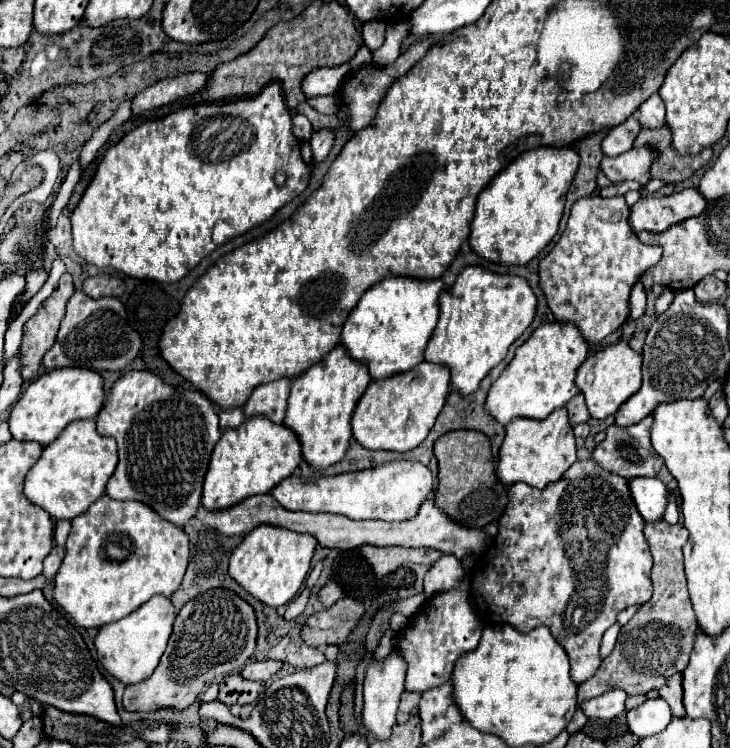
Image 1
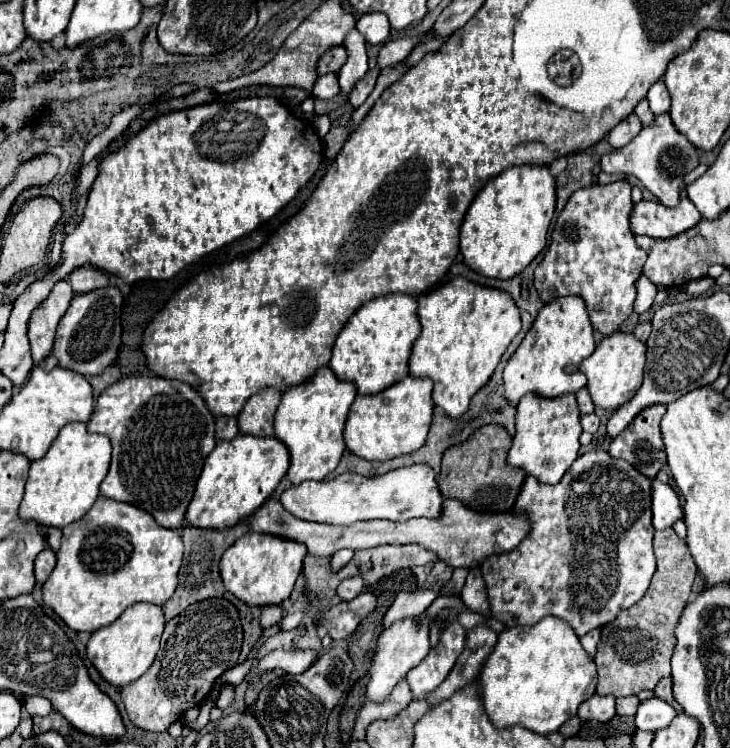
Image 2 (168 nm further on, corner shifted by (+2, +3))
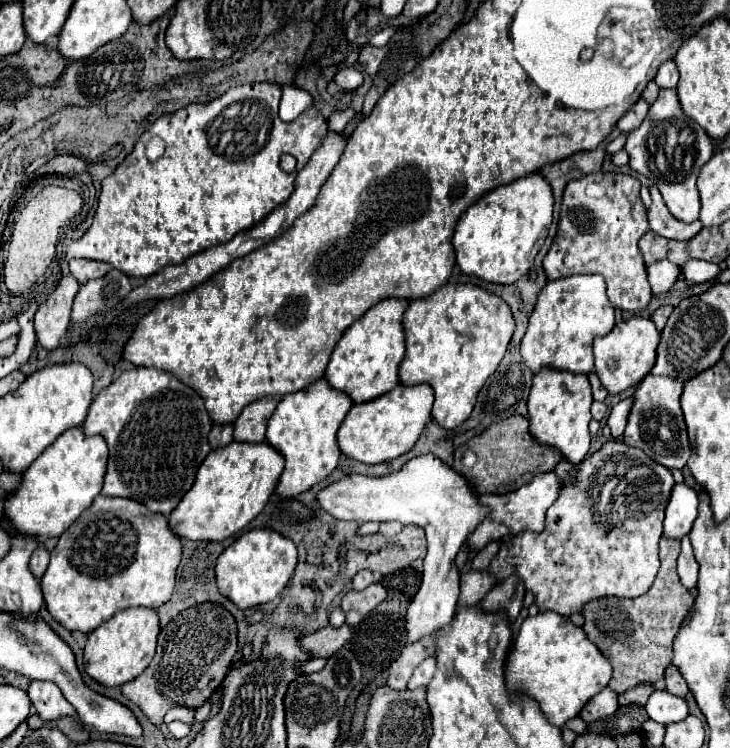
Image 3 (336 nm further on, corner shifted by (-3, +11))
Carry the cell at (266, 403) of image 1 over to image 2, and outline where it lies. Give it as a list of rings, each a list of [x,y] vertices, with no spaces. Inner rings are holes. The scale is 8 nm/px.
[[[262,389],[252,395],[238,415],[238,429],[244,435],[270,437],[274,433],[274,413],[280,403],[280,393],[276,389]]]

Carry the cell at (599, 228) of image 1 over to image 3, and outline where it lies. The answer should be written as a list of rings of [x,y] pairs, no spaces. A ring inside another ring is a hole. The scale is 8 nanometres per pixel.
[[[605,171],[567,183],[559,215],[559,229],[549,253],[543,259],[547,281],[599,273],[607,283],[607,297],[613,309],[641,311],[647,307],[651,287],[637,243],[639,237],[649,231],[649,225],[639,187],[641,183],[633,175]]]

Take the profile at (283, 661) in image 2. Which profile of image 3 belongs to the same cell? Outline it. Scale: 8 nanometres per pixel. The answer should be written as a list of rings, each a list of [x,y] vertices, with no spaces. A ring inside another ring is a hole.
[[[327,625],[325,629],[319,629],[311,635],[305,635],[301,641],[299,641],[299,647],[311,657],[311,659],[317,659],[317,657],[331,657],[331,653],[335,653],[337,649],[341,649],[347,639],[351,637],[351,629],[347,625],[341,625],[339,629],[333,629],[331,625]]]

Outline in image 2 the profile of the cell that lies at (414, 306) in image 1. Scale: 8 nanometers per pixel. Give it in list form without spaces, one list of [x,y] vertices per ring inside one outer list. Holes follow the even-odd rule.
[[[390,293],[362,305],[336,339],[334,353],[328,363],[334,375],[340,381],[354,383],[358,395],[374,395],[402,381],[408,375],[408,357],[412,345],[420,335],[416,305],[416,297],[402,293]]]

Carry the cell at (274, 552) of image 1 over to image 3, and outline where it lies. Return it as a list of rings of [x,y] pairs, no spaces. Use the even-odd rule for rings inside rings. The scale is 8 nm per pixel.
[[[251,529],[219,555],[215,575],[223,595],[227,595],[239,609],[251,609],[273,601],[291,581],[295,567],[297,547],[289,537],[275,529]]]

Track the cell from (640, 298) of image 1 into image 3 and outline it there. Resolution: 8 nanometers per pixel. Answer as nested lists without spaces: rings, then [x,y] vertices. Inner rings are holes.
[[[657,261],[657,263],[649,265],[647,275],[649,275],[653,295],[667,293],[671,289],[671,285],[677,281],[679,273],[681,273],[681,269],[677,265],[673,265],[671,261]]]

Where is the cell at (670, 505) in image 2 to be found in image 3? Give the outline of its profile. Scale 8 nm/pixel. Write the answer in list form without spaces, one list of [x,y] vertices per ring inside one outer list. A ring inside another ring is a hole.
[[[685,483],[673,485],[671,497],[665,509],[663,535],[675,537],[675,539],[685,537],[691,531],[693,521],[697,517],[697,505],[699,505],[699,497],[691,487],[687,487]]]

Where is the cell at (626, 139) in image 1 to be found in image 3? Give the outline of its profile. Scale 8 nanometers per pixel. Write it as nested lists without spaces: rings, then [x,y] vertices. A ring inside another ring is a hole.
[[[639,99],[639,101],[619,119],[617,127],[619,127],[623,133],[631,133],[631,131],[633,131],[635,127],[639,127],[639,123],[645,119],[647,111],[649,111],[649,105],[647,105],[643,99]]]

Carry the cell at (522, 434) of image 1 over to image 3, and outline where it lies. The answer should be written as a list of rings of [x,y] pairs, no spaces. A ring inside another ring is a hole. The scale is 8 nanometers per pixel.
[[[539,373],[539,377],[533,377],[533,387],[527,399],[531,437],[539,445],[559,451],[571,465],[579,465],[589,453],[591,403],[591,385],[585,375],[571,377],[571,373]]]

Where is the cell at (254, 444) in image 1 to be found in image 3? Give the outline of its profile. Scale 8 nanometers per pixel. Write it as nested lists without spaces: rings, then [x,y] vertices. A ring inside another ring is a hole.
[[[231,441],[223,449],[213,449],[199,467],[195,485],[183,497],[179,509],[171,513],[171,529],[191,541],[223,541],[231,537],[263,511],[283,469],[285,457],[267,441],[257,445]]]

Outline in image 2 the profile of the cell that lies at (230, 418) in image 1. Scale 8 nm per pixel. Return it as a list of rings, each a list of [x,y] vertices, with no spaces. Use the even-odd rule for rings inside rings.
[[[218,417],[216,419],[216,439],[230,441],[238,435],[238,425],[234,417]]]

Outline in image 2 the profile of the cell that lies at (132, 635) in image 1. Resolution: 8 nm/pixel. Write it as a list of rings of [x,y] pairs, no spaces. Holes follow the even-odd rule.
[[[138,603],[126,609],[112,625],[102,627],[92,633],[86,645],[86,657],[98,669],[104,681],[114,687],[124,687],[136,681],[154,661],[160,649],[160,637],[164,631],[164,611],[162,607],[150,603]]]

